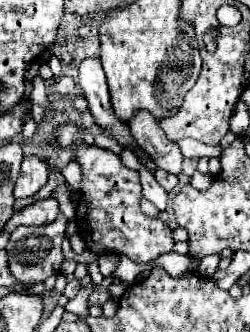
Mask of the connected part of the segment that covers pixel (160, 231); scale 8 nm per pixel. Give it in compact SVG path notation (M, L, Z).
M81 146L77 150L77 162L81 164L83 172L83 194L77 206L77 226L79 236L85 240L91 252L121 252L133 262L147 264L173 250L175 242L169 224L145 216L139 208L141 184L137 170L125 168L117 154L99 146Z

